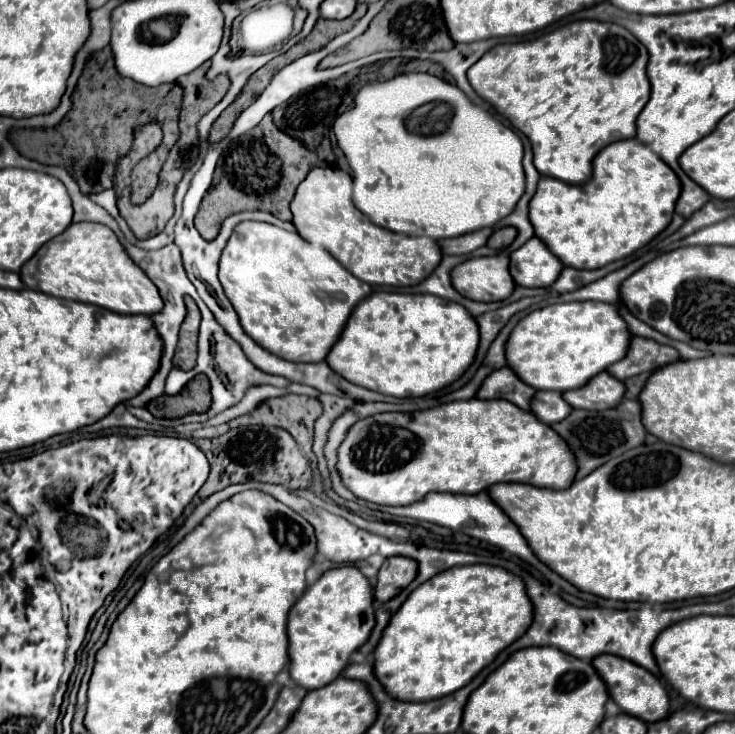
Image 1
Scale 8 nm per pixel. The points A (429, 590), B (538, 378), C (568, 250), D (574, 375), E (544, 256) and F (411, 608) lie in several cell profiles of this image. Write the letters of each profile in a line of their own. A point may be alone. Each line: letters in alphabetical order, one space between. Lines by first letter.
A F
B D
C
E

